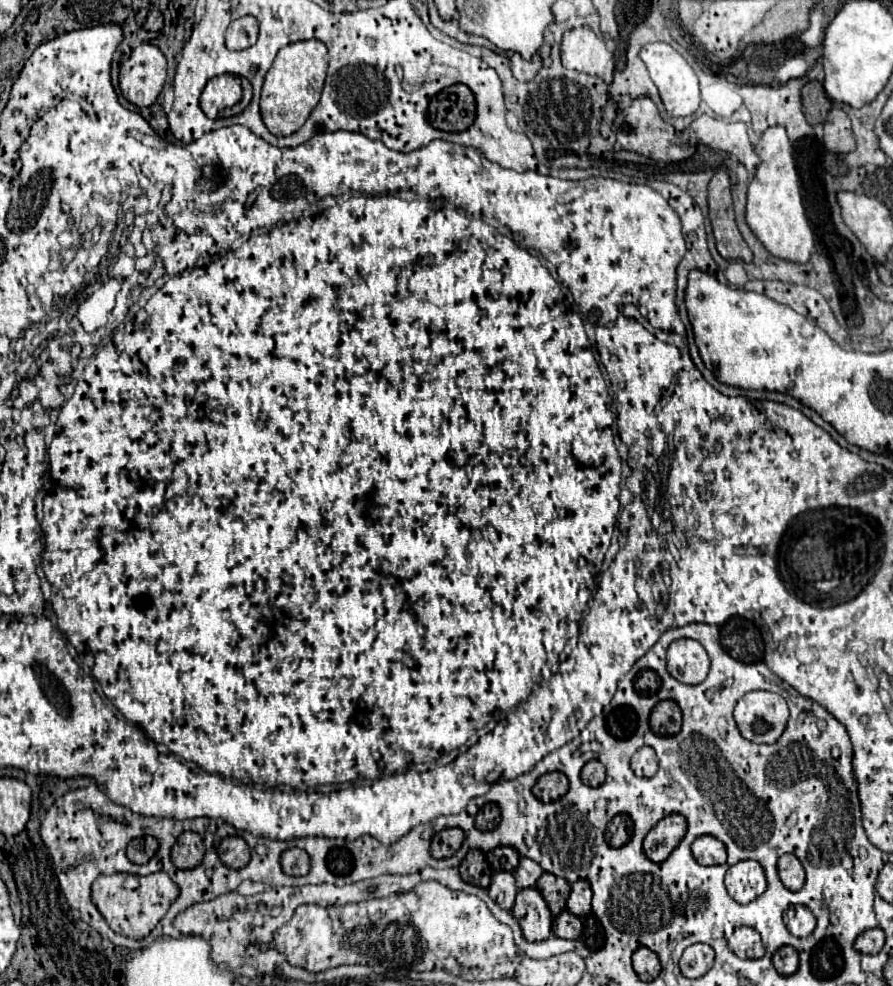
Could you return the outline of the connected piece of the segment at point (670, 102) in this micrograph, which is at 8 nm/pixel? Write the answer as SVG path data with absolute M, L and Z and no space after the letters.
M662 41L644 45L640 51L640 59L646 63L648 73L660 91L660 97L662 97L662 103L664 103L668 115L670 117L694 115L694 111L700 105L700 89L698 89L698 77L696 77L694 69L690 67L690 63L672 45L662 43Z

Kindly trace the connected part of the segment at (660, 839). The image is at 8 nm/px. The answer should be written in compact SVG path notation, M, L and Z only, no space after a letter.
M678 813L664 817L644 839L644 853L648 859L660 863L664 861L680 843L686 833L686 819Z

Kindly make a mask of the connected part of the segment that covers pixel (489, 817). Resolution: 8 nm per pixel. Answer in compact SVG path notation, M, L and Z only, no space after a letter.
M494 803L484 805L484 809L480 809L480 813L476 815L476 827L480 831L492 831L494 827L498 827L500 823L500 811Z

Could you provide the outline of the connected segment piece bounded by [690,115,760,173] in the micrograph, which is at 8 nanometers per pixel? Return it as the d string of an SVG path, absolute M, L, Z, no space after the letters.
M700 115L694 119L694 125L690 125L692 133L708 147L722 149L730 153L734 159L738 159L750 173L760 163L758 155L752 149L752 143L748 139L746 123L722 123L708 115Z

